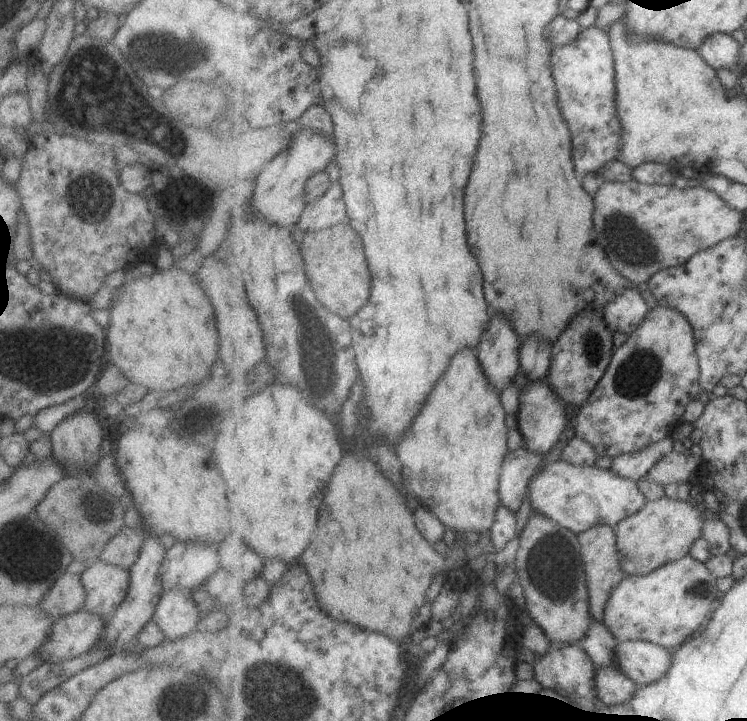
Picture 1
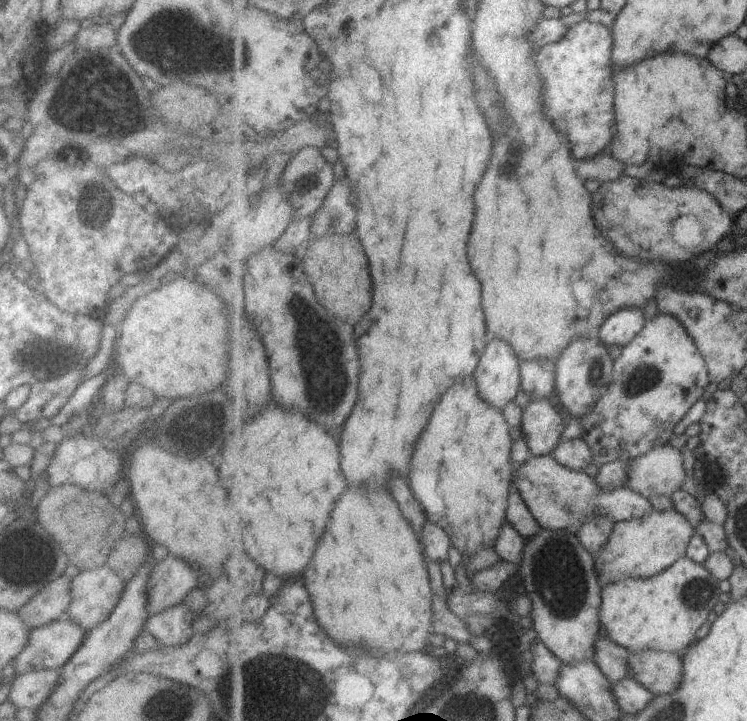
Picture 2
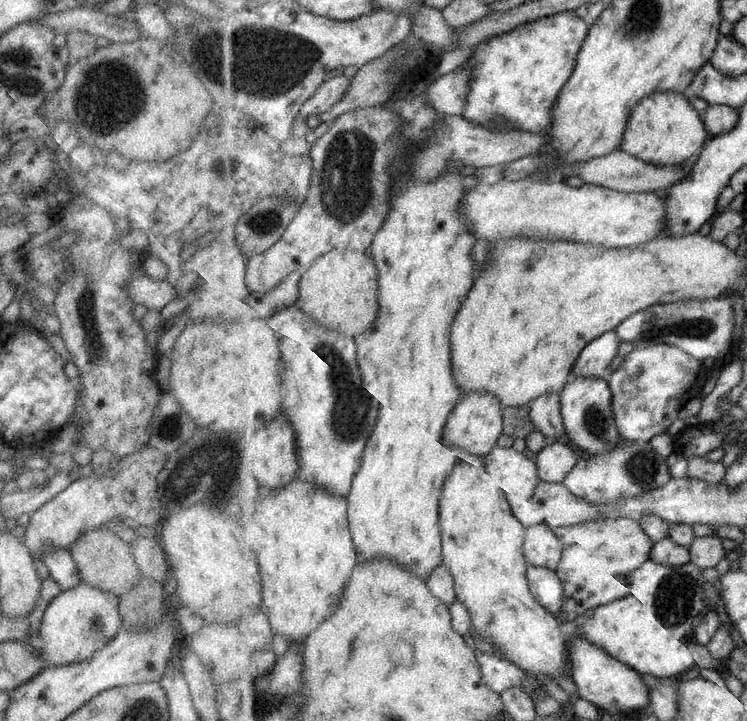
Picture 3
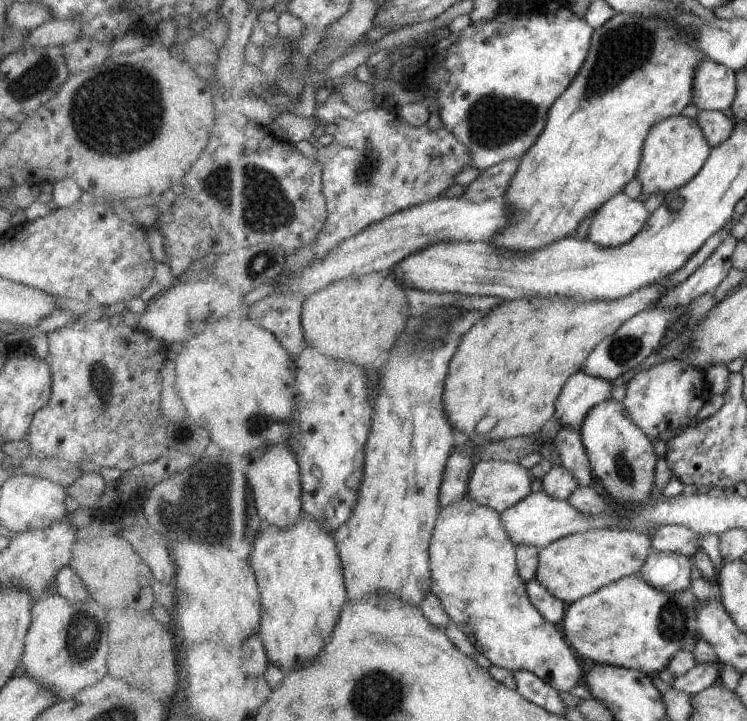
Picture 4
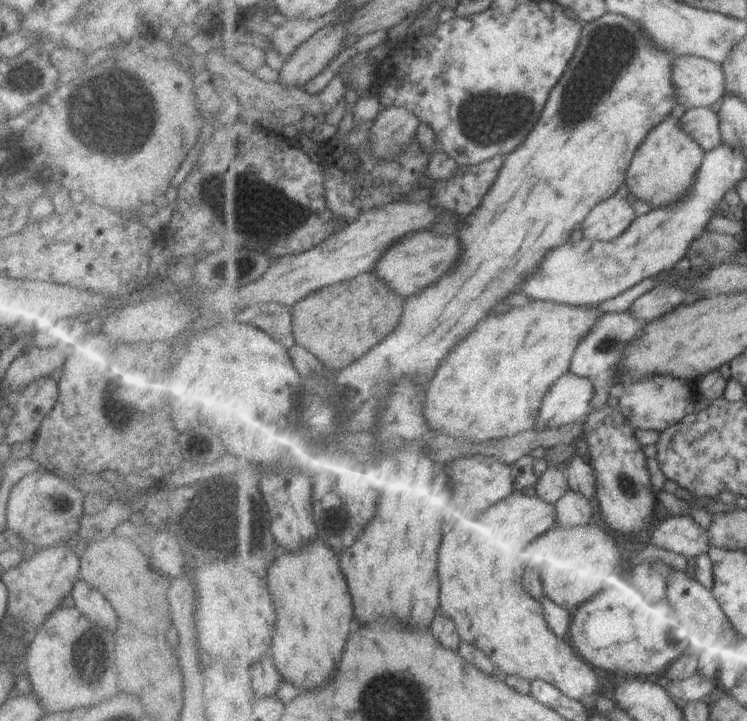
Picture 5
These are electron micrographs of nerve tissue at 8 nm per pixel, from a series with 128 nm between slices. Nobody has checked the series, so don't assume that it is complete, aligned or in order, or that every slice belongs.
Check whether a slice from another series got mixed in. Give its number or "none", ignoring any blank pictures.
none

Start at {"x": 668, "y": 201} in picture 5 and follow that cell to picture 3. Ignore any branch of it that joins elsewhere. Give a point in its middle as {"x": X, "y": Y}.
{"x": 664, "y": 129}

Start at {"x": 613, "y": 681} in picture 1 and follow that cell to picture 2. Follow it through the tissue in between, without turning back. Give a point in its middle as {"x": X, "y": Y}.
{"x": 635, "y": 698}

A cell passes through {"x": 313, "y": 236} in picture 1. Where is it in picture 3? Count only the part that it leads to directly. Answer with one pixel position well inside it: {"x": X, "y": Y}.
{"x": 340, "y": 291}

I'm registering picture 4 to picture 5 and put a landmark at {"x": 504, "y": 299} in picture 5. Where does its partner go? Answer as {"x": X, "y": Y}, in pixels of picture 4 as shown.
{"x": 511, "y": 302}

